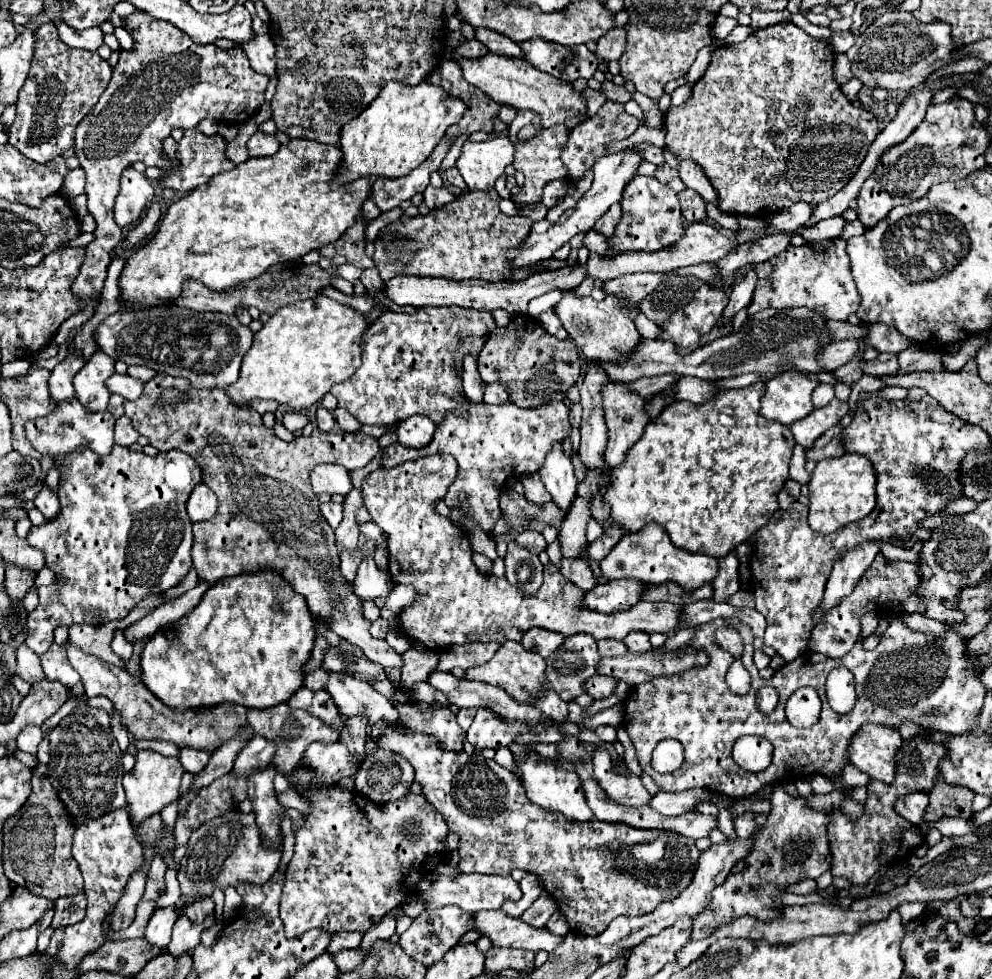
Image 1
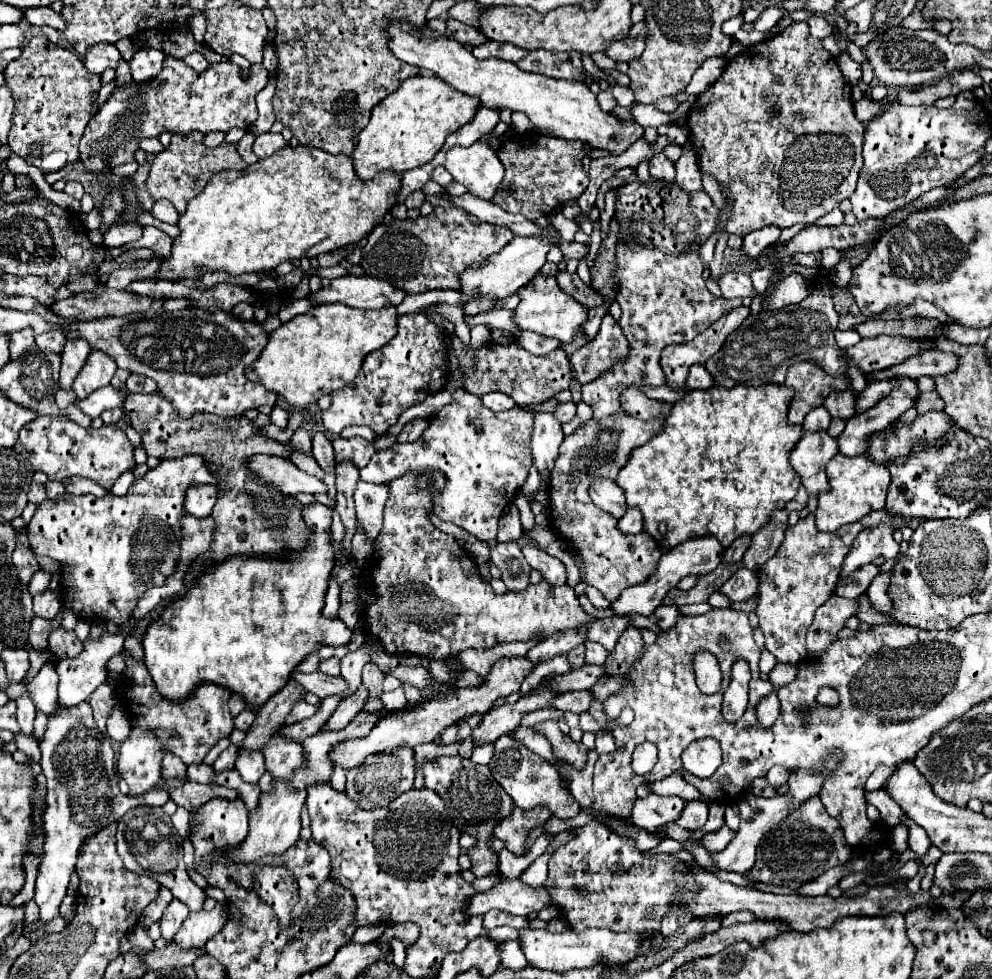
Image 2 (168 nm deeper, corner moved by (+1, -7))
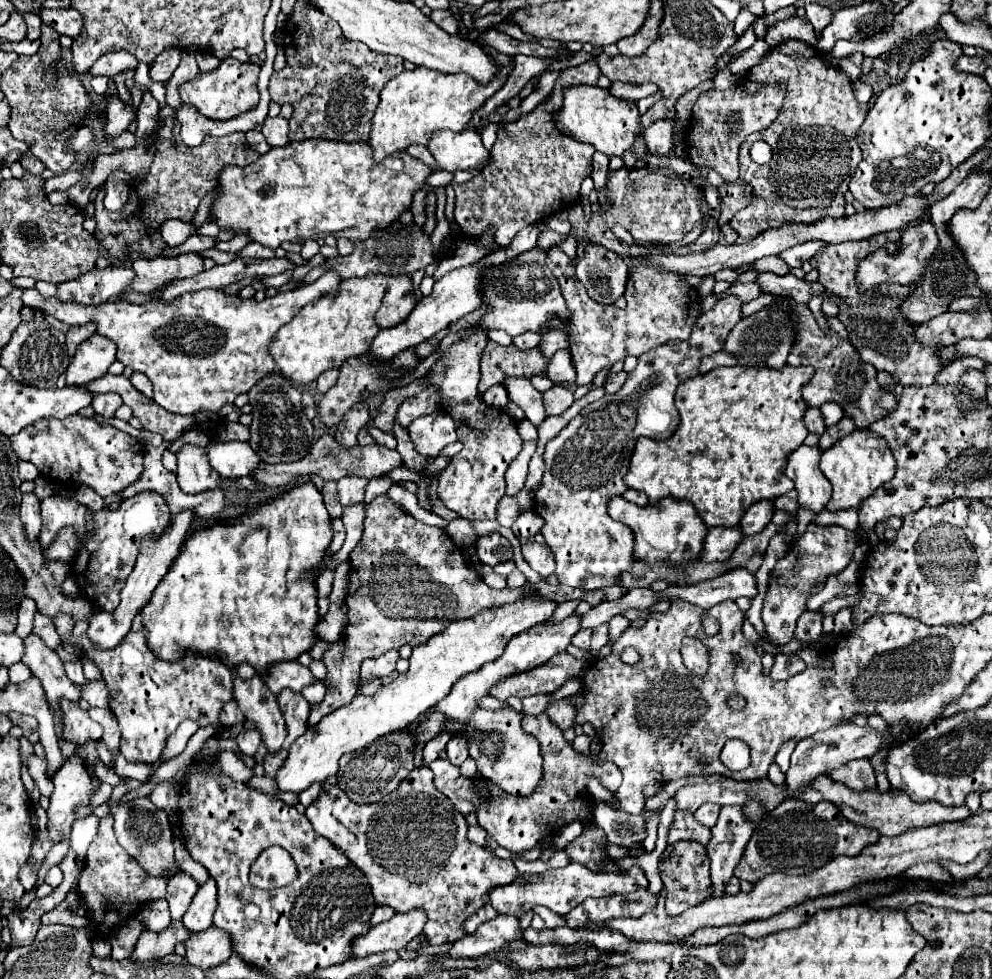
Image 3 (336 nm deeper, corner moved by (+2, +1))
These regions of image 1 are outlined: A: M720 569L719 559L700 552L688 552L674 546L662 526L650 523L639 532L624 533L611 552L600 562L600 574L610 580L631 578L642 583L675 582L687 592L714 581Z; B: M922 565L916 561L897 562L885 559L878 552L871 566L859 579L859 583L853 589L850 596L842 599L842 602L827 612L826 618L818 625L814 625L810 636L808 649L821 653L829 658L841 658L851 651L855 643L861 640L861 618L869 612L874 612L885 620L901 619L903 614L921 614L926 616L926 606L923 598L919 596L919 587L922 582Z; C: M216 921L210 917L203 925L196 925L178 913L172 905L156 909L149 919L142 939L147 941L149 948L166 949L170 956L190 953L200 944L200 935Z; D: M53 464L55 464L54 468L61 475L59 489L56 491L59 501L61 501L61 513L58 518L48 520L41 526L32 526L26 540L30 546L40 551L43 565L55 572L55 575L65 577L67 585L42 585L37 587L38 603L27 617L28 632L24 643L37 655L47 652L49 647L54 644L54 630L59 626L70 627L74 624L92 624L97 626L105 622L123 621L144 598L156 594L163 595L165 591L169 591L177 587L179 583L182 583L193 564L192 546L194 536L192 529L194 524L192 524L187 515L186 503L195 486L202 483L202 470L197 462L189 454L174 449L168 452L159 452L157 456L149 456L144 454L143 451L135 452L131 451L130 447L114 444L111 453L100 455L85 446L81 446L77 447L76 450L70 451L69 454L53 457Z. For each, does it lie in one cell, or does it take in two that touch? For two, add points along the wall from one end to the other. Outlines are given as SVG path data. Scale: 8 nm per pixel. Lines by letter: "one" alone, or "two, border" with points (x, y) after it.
A: one
B: one
C: two, border (180, 914), (172, 925), (166, 948)
D: one

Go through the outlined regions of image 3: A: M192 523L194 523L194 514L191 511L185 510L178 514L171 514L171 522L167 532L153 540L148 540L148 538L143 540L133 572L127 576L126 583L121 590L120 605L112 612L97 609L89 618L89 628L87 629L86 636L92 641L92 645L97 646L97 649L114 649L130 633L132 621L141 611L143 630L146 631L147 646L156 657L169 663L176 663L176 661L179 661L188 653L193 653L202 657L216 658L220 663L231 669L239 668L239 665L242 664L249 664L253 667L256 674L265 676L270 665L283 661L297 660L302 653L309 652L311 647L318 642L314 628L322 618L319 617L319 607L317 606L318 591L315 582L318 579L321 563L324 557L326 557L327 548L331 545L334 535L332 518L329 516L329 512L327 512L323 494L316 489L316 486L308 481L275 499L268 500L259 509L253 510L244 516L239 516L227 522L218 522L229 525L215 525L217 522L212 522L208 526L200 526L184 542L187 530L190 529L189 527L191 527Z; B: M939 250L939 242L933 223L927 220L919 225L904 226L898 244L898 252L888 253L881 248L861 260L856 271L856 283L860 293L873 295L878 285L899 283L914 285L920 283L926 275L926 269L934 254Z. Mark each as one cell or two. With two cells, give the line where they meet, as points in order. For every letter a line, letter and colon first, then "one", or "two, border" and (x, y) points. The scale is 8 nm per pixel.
A: two, border (184, 542), (167, 572), (152, 591), (148, 601), (141, 608), (141, 611)
B: one

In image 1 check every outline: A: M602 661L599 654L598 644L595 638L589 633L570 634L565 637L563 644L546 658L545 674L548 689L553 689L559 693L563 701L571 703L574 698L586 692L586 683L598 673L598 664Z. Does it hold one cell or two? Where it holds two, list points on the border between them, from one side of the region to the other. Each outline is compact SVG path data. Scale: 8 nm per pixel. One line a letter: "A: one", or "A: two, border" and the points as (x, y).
A: one

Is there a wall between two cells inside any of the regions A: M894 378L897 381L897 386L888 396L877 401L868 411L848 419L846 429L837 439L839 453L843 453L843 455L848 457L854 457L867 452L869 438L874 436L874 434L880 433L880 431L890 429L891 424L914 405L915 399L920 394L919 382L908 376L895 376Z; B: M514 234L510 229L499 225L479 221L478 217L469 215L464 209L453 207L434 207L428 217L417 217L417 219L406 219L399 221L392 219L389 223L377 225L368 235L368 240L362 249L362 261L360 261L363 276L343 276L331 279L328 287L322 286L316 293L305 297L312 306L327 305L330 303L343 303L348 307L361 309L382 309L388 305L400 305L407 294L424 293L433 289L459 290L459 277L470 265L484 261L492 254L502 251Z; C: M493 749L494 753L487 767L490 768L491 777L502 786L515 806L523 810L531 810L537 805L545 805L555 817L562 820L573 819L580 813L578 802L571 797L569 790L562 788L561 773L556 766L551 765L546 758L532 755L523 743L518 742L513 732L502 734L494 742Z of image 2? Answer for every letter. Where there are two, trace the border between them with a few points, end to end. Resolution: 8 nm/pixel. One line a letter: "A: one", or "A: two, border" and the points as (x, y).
A: one
B: two, border (364, 274), (383, 279), (406, 294)
C: one

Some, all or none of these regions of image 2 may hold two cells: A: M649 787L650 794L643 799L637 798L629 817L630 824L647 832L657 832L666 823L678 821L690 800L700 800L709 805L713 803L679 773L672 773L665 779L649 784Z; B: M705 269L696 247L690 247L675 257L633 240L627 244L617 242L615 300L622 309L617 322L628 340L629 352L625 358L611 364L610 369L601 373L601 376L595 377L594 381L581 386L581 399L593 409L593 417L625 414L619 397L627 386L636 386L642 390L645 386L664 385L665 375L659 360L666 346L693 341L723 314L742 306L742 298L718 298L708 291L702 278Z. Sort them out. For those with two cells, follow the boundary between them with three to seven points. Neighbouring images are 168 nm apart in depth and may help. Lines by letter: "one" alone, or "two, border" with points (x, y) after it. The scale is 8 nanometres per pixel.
A: two, border (650, 792), (661, 795), (677, 795), (687, 801)
B: one

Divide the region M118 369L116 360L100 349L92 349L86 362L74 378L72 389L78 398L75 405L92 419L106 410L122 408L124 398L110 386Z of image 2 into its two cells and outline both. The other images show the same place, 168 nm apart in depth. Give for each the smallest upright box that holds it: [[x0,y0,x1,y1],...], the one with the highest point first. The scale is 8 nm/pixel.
[[72,349,118,400],[75,385,124,419]]

